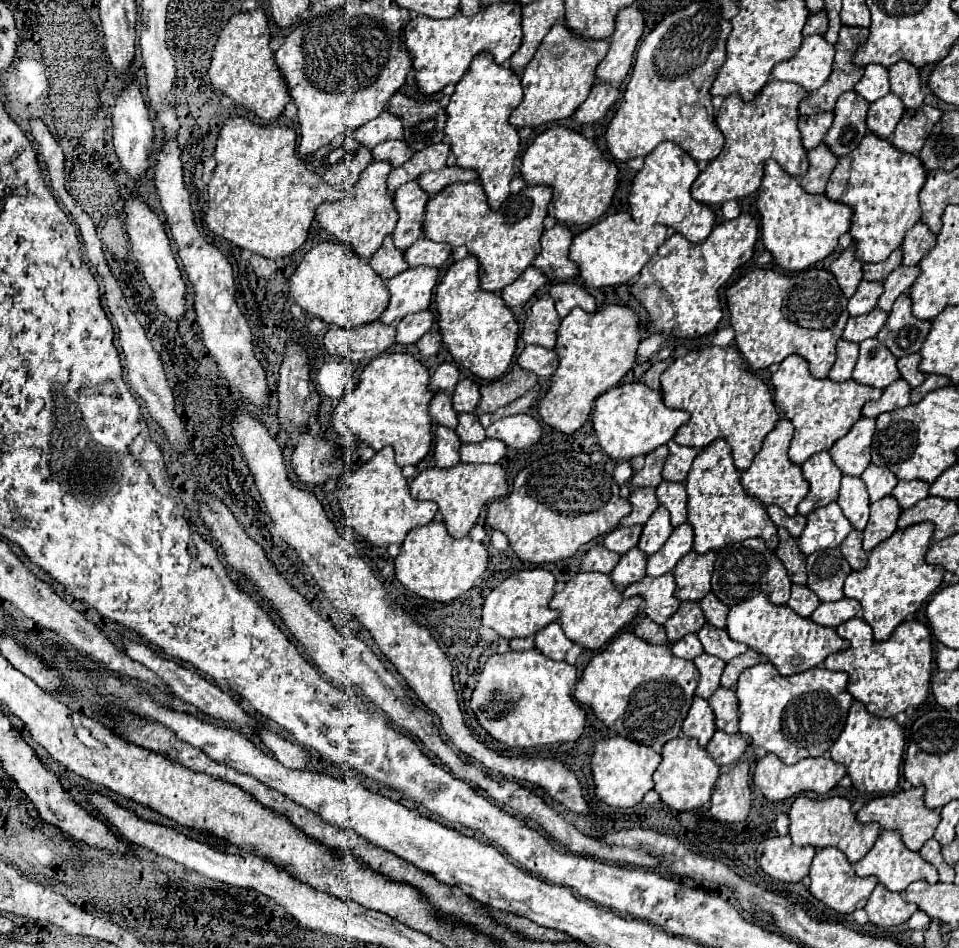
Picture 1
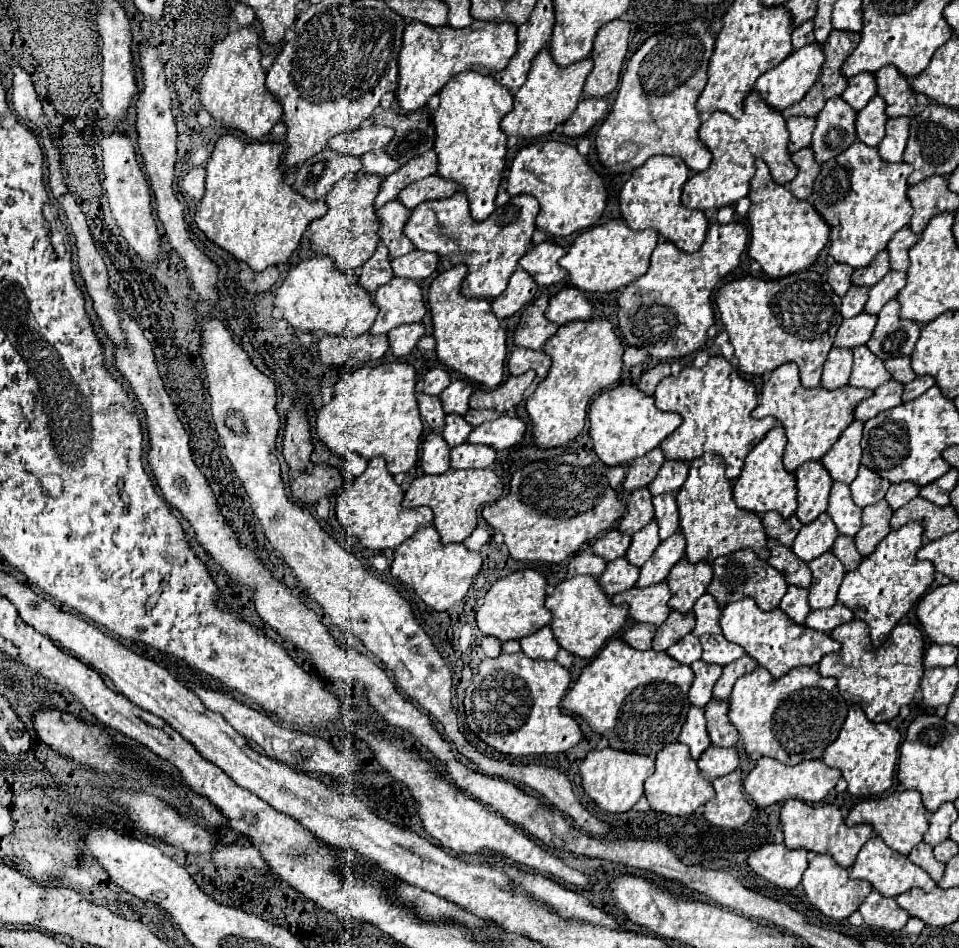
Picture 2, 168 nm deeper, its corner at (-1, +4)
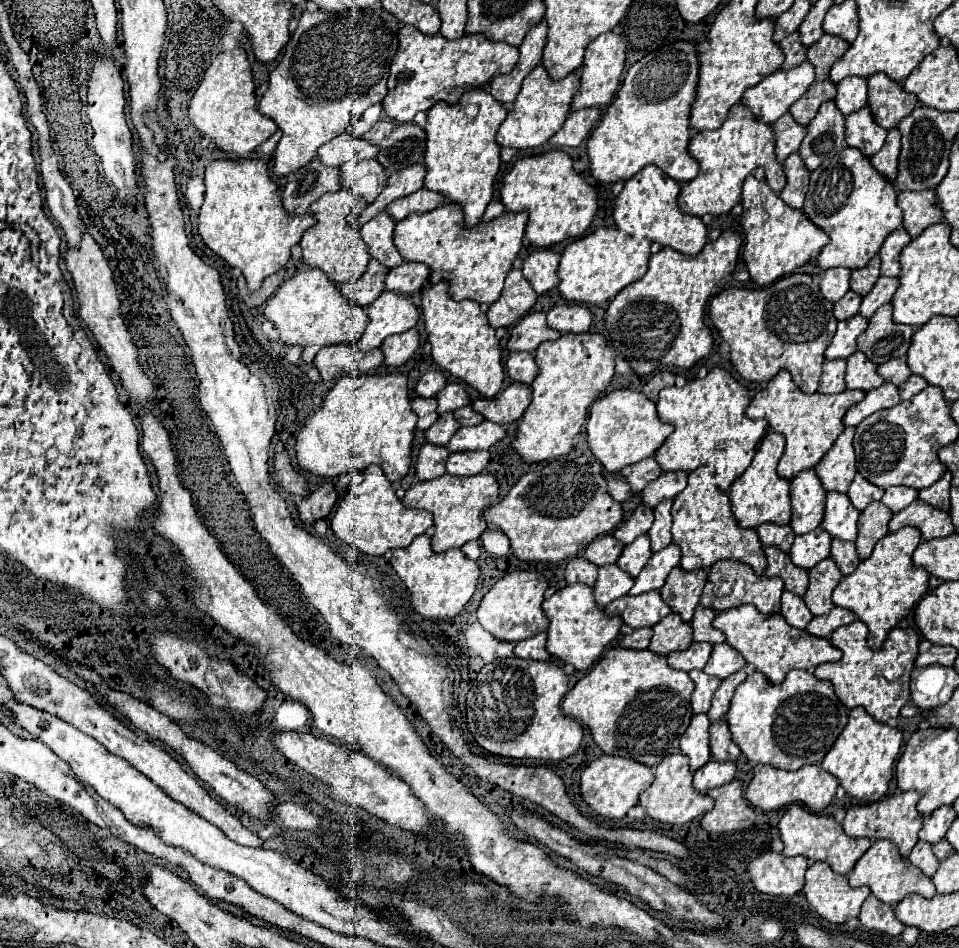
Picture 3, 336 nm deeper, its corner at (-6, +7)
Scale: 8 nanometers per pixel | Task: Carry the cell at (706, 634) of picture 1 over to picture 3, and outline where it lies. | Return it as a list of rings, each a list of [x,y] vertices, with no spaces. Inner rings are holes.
[[[723,642],[723,644],[713,646],[711,658],[709,658],[707,666],[703,668],[703,672],[725,680],[727,676],[739,672],[743,666],[745,666],[743,656],[739,656],[739,652],[733,652],[733,648],[729,648],[729,644]]]

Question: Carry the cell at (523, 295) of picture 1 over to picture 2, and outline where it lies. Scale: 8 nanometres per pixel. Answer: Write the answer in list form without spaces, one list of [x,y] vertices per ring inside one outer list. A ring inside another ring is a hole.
[[[518,267],[518,269],[514,271],[514,275],[510,277],[506,291],[492,301],[492,309],[494,309],[496,317],[498,317],[498,319],[504,319],[504,317],[514,315],[514,313],[520,311],[528,301],[534,299],[536,291],[538,291],[538,285],[536,285],[534,279],[528,275],[528,271],[524,271],[522,267]]]

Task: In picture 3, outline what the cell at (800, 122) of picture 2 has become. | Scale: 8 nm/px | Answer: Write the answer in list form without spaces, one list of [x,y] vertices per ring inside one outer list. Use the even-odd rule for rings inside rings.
[[[783,114],[779,120],[771,126],[775,130],[775,156],[783,162],[789,154],[797,152],[801,146],[801,140],[807,132],[805,126],[791,120],[791,114]]]

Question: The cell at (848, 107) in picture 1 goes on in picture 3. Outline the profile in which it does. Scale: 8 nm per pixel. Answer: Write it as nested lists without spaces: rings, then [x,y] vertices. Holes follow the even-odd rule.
[[[829,100],[829,102],[823,102],[817,116],[809,122],[807,126],[807,136],[803,138],[801,142],[801,148],[799,148],[799,156],[803,158],[805,166],[809,170],[815,170],[823,160],[827,160],[829,156],[841,152],[845,148],[845,116],[837,110],[835,102]]]

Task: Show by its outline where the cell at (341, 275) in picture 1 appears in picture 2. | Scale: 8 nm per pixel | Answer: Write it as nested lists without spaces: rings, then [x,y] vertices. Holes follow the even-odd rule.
[[[324,255],[304,259],[290,269],[282,285],[276,289],[274,305],[284,311],[284,319],[296,331],[324,331],[328,335],[344,337],[358,337],[366,333],[378,315],[374,299],[364,287],[360,287],[358,275],[336,271],[334,261]]]

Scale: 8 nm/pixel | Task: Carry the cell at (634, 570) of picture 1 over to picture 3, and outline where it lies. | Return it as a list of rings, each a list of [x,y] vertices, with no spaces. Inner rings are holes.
[[[609,564],[609,566],[601,566],[599,574],[597,574],[597,582],[593,586],[593,594],[595,594],[595,602],[599,608],[605,608],[609,602],[625,596],[633,586],[633,578],[623,572],[619,566]]]

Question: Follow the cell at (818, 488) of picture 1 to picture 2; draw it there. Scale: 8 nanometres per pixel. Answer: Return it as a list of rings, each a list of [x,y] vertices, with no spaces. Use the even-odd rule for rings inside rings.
[[[820,461],[804,463],[796,469],[796,487],[798,487],[798,511],[796,517],[806,525],[814,521],[820,513],[826,511],[826,499],[832,487],[830,473]]]

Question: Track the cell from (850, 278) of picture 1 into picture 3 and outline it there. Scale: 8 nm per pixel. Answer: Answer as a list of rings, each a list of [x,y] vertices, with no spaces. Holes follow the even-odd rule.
[[[847,268],[825,270],[821,284],[819,284],[823,298],[827,298],[831,302],[839,302],[839,298],[845,296],[845,292],[849,290],[849,276],[851,276],[851,270],[847,270]]]

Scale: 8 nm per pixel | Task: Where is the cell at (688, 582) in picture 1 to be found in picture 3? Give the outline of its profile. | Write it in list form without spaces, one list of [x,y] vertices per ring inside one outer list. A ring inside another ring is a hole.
[[[677,566],[667,576],[667,582],[659,590],[659,594],[669,604],[669,608],[673,612],[677,612],[685,622],[691,622],[693,610],[695,610],[695,606],[699,602],[705,580],[707,580],[707,570],[683,572]]]

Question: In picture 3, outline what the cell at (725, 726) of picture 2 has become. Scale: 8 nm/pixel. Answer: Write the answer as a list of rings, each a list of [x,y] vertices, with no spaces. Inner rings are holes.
[[[727,722],[711,724],[709,734],[711,734],[709,748],[711,748],[713,760],[717,760],[717,762],[735,762],[735,760],[739,758],[741,750],[739,750],[739,746],[735,746],[735,742],[731,740],[731,734],[729,734],[729,730],[727,730]]]

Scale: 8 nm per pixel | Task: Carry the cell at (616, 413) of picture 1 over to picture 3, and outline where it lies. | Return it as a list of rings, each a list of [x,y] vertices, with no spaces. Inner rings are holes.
[[[613,390],[607,396],[599,398],[589,408],[587,420],[587,442],[593,456],[603,464],[611,474],[621,472],[625,466],[631,466],[643,458],[655,454],[655,450],[665,442],[673,432],[673,426],[661,422],[655,412],[655,404],[641,392],[633,390]]]

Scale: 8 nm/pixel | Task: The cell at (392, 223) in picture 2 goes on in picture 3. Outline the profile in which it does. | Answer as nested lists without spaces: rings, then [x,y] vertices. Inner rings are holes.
[[[387,212],[377,214],[359,230],[359,236],[369,248],[367,250],[369,256],[379,260],[385,268],[397,268],[403,264],[403,258],[393,246],[393,230],[395,230],[395,220],[391,220]]]

